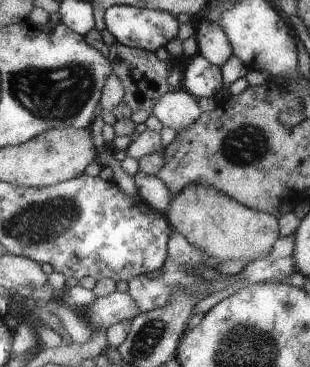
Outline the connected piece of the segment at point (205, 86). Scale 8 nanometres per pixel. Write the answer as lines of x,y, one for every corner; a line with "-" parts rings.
194,54
185,65
183,89
196,98
215,98
223,89
223,73
201,54

